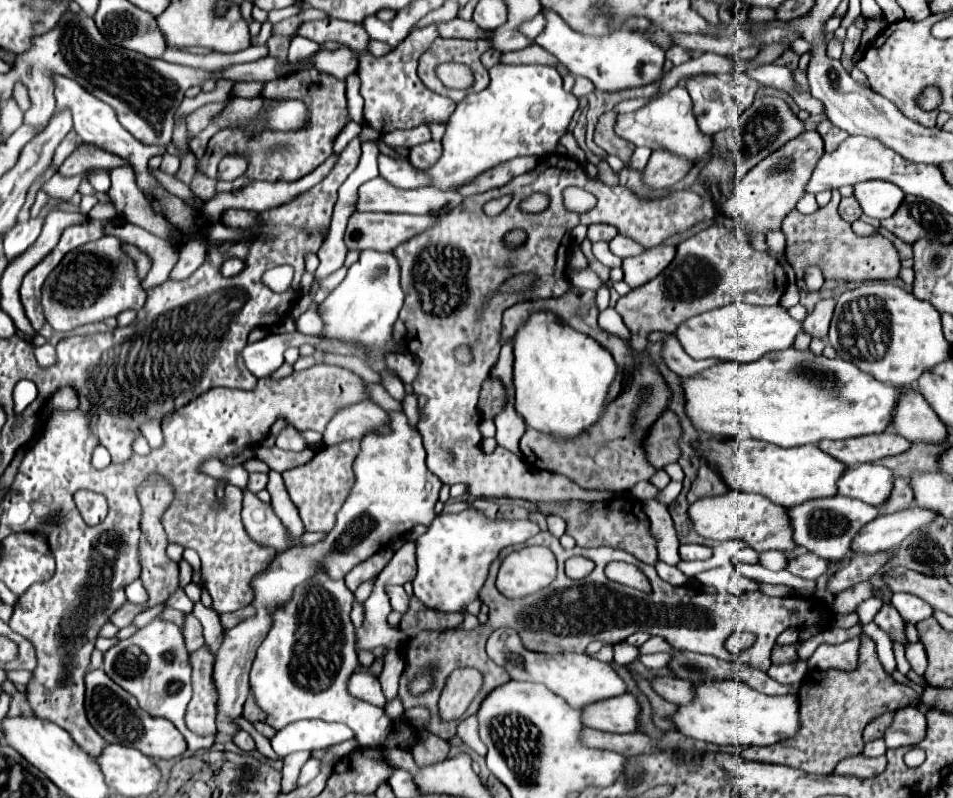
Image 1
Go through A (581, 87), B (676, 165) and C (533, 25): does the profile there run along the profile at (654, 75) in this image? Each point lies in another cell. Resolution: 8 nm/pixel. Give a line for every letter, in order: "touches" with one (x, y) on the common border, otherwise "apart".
A: touches (588, 80)
B: apart
C: touches (543, 26)

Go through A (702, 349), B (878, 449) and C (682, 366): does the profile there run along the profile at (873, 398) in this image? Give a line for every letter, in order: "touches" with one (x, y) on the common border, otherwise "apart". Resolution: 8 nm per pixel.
A: touches (757, 358)
B: touches (852, 437)
C: touches (700, 371)

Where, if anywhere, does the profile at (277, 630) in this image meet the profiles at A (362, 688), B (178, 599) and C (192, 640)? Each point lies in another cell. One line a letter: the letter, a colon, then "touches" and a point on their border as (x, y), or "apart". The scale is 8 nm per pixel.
A: touches (357, 696)
B: apart
C: apart

